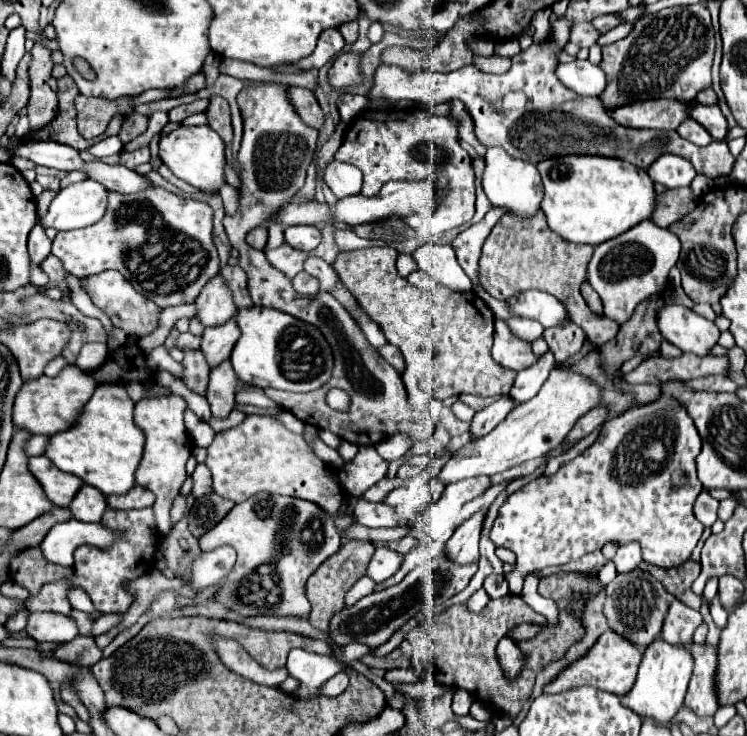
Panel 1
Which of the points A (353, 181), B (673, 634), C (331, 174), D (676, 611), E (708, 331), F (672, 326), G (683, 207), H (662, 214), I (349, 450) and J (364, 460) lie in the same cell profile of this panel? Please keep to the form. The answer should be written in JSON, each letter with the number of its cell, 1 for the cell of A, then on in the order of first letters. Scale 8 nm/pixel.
{"A":1,"B":2,"C":1,"D":2,"E":3,"F":3,"G":4,"H":4,"I":5,"J":6}

